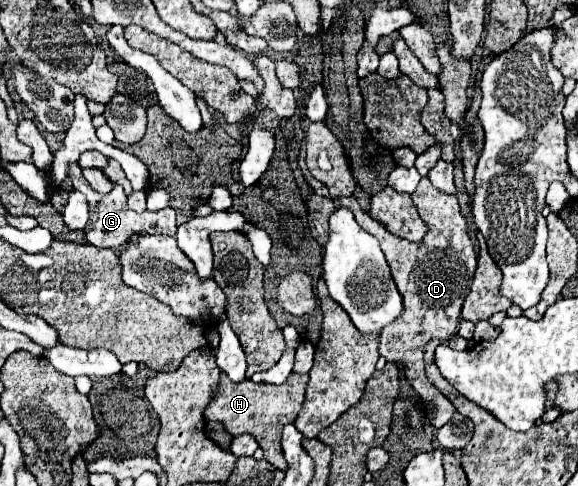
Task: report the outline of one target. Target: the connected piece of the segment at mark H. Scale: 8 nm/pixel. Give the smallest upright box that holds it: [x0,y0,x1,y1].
[204,374,308,470]

